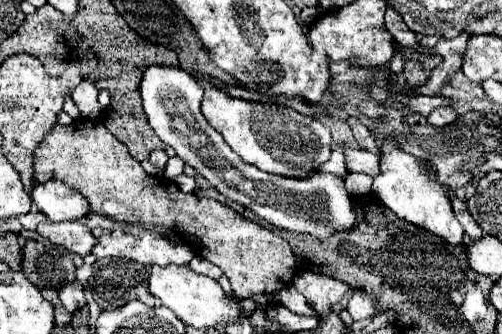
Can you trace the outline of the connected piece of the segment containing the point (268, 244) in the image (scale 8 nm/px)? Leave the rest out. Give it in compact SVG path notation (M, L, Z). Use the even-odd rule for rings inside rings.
M77 119L69 127L55 125L35 149L33 171L37 185L55 179L79 191L89 203L89 213L107 215L125 223L159 225L181 233L179 237L191 249L197 249L195 253L199 257L215 263L229 277L231 289L239 299L281 291L297 275L297 261L285 239L251 223L215 199L201 199L193 193L179 191L179 187L169 191L171 183L163 177L147 175L139 161L131 157L127 147L101 121Z

